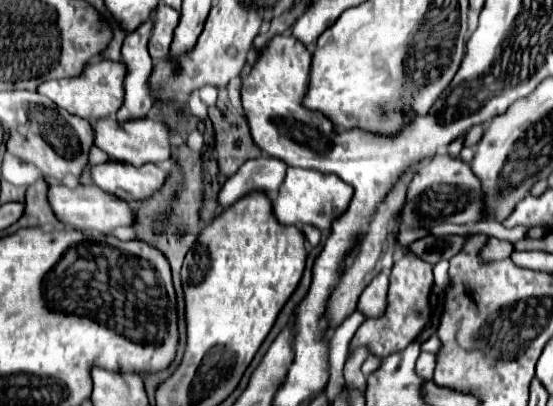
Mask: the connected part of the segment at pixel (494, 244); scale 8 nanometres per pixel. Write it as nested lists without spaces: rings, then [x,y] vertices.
[[[489,237],[489,241],[485,243],[485,249],[481,249],[481,259],[483,261],[495,261],[495,259],[505,259],[509,257],[513,251],[513,245],[509,241],[497,239],[497,237]]]

